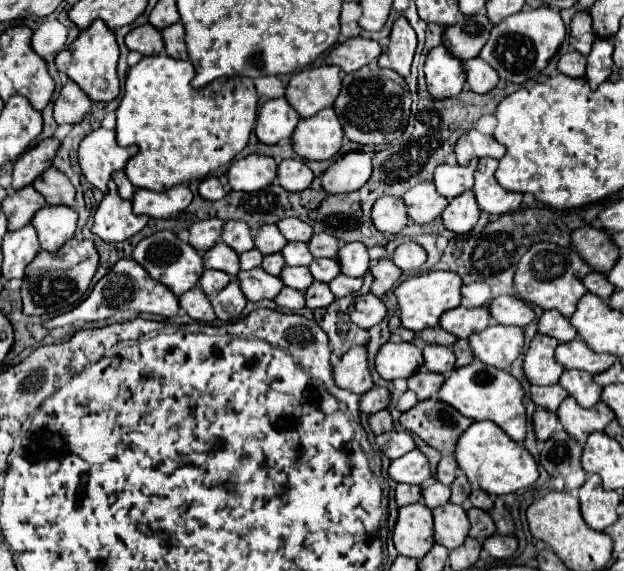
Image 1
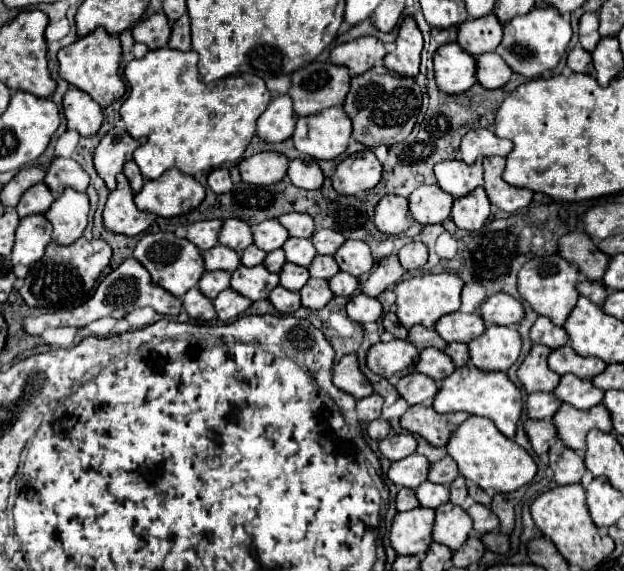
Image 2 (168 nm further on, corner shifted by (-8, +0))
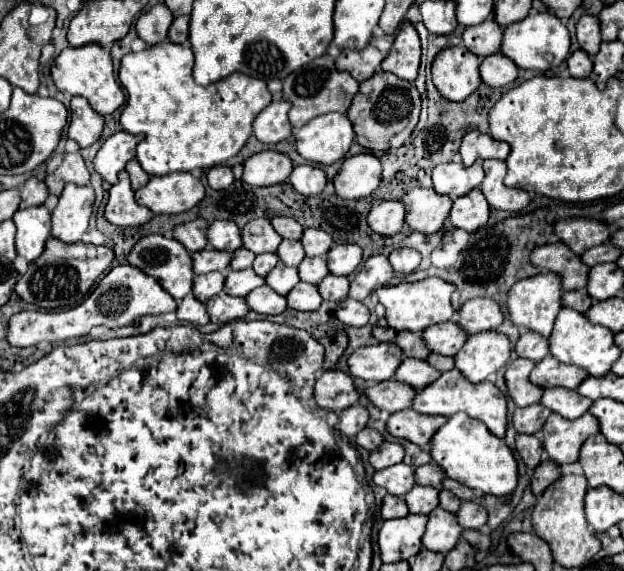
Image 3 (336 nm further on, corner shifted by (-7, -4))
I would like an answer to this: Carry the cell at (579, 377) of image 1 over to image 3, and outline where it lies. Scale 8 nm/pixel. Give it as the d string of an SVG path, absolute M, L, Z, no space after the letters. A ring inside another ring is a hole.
M551 387L551 389L545 389L541 403L565 419L577 419L579 415L589 411L593 401L587 397L579 397L577 391L569 391L563 387ZM573 411L581 411L581 413L573 413Z

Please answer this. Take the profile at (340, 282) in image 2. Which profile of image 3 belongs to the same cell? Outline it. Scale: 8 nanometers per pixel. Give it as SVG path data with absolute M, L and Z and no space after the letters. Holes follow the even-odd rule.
M327 275L319 285L319 293L327 301L343 301L349 293L349 279L347 277L337 277L337 275Z

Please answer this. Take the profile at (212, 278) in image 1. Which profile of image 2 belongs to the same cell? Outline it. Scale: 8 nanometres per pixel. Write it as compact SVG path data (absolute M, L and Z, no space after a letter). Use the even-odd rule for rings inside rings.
M204 271L198 281L198 289L208 299L214 299L220 291L224 291L228 287L230 287L230 273L228 271Z

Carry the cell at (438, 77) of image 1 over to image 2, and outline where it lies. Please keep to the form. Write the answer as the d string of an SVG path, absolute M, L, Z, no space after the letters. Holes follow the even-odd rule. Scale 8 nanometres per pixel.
M446 43L434 53L434 77L444 93L464 93L476 83L476 59L458 43Z

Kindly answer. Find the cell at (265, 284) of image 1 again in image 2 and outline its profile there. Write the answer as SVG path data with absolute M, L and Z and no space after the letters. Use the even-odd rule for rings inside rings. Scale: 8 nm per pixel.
M240 265L230 279L230 287L238 291L244 297L250 297L252 301L268 299L268 293L278 285L278 275L270 273L262 265L256 267L244 267Z

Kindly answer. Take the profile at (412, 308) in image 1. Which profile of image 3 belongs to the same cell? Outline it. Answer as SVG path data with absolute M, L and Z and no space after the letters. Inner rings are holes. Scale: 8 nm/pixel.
M427 277L427 279L415 281L415 283L399 283L399 285L377 289L377 297L379 297L379 303L385 305L385 309L387 309L385 319L393 329L397 329L397 331L407 329L407 331L421 333L429 325L435 325L439 321L443 323L453 317L453 313L455 313L455 309L451 305L453 291L455 291L455 287L451 283L447 283L439 277ZM431 317L437 317L437 319L431 319Z

